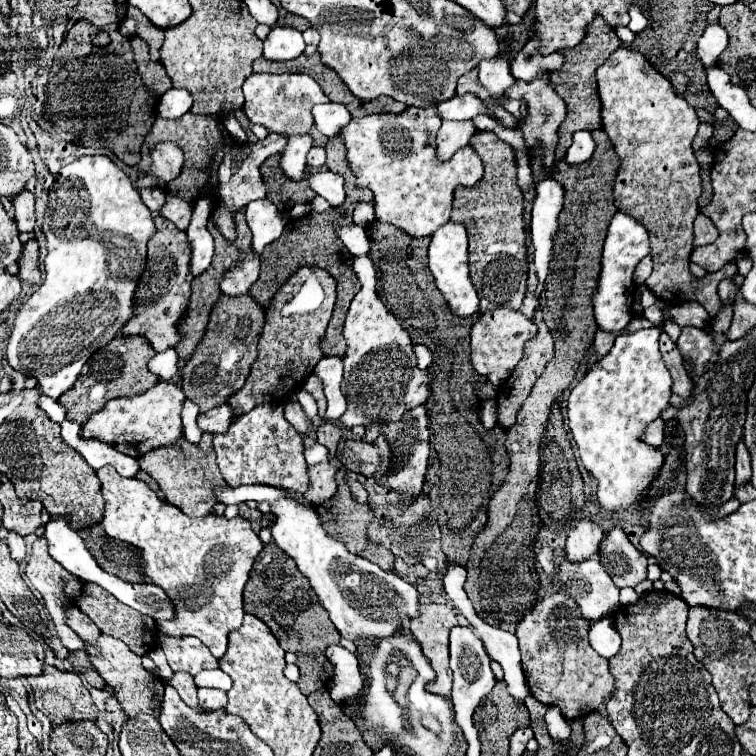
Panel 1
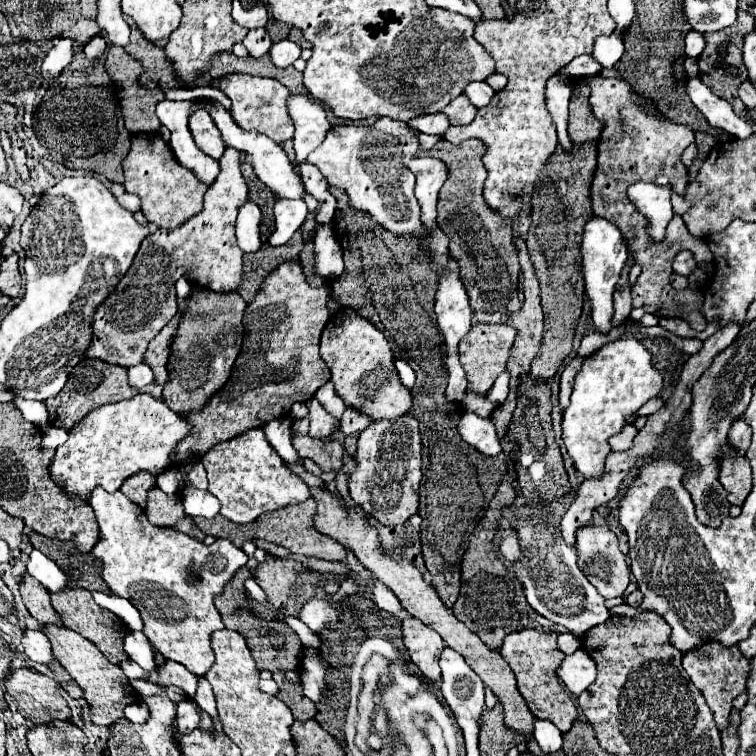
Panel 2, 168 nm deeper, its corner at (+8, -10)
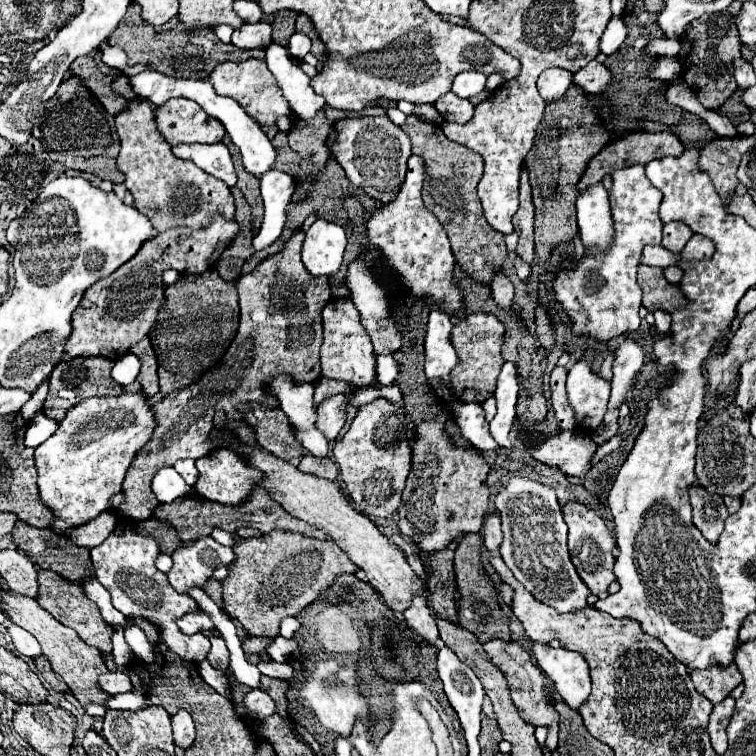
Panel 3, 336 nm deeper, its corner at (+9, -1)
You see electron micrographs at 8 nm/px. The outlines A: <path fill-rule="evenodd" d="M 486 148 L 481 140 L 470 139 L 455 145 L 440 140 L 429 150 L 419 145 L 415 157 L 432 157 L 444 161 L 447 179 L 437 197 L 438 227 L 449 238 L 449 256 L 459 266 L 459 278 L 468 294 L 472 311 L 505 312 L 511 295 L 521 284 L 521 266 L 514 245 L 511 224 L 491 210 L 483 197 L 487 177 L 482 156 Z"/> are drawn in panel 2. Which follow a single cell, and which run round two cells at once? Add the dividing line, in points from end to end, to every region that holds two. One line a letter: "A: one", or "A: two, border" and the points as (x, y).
A: one

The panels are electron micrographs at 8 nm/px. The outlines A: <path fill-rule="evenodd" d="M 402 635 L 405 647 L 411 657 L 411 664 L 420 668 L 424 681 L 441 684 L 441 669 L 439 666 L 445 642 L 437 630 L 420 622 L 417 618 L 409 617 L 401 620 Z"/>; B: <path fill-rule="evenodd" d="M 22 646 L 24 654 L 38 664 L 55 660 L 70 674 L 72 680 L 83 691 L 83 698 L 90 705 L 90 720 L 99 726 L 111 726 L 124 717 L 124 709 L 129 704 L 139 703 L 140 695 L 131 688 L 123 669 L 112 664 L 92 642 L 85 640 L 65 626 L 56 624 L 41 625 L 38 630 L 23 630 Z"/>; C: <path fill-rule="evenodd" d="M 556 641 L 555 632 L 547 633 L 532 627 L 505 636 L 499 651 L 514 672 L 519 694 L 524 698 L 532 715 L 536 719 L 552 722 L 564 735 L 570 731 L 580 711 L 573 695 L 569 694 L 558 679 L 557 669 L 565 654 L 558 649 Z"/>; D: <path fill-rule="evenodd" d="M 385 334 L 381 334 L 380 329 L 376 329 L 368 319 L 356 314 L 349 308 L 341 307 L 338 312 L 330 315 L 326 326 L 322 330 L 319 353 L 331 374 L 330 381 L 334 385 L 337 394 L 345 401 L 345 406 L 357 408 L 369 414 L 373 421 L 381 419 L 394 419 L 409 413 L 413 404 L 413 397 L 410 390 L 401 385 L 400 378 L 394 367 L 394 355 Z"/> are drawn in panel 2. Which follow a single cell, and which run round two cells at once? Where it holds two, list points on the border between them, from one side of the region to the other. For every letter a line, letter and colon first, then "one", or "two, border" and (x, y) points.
A: one
B: two, border (38, 630), (47, 637), (54, 659)
C: one
D: one

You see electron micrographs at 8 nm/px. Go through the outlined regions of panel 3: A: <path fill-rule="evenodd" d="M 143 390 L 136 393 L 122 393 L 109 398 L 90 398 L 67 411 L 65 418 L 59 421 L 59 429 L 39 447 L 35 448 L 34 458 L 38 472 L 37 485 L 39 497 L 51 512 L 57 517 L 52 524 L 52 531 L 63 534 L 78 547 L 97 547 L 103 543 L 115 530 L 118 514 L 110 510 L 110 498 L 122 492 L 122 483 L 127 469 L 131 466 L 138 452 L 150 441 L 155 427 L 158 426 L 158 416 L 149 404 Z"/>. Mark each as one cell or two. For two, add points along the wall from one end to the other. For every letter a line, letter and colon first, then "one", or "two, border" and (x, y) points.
A: two, border (109, 510), (100, 511), (87, 522), (77, 526), (69, 526), (61, 533)

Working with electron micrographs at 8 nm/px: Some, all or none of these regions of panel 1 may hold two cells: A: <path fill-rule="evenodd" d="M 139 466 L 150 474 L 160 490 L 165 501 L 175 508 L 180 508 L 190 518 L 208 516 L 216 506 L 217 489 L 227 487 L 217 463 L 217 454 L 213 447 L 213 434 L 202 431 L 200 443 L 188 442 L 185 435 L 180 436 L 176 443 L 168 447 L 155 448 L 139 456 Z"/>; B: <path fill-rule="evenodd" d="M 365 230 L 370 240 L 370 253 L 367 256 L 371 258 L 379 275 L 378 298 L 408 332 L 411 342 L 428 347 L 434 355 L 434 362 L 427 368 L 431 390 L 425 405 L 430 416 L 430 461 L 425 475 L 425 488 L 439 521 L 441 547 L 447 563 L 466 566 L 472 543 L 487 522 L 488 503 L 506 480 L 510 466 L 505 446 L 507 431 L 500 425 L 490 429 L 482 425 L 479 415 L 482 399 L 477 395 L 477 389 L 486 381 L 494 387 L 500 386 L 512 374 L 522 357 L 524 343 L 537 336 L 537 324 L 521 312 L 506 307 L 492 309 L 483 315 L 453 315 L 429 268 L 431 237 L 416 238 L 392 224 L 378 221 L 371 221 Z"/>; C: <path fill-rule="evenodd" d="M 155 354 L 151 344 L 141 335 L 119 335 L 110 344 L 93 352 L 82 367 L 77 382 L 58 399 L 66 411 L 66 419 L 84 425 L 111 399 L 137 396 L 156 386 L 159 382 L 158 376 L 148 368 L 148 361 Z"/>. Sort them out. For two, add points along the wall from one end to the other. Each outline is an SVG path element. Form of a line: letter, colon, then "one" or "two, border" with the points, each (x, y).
A: one
B: two, border (480, 315), (471, 326), (470, 361), (471, 365), (487, 380)
C: one

